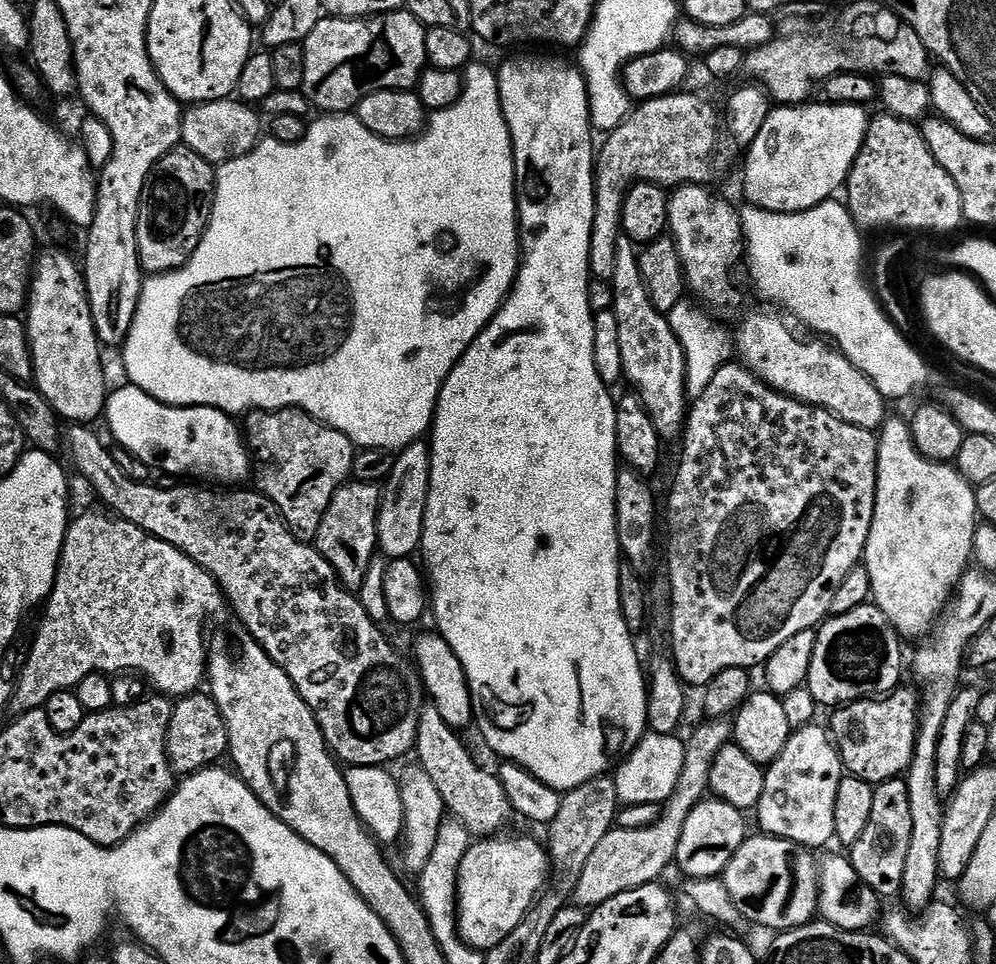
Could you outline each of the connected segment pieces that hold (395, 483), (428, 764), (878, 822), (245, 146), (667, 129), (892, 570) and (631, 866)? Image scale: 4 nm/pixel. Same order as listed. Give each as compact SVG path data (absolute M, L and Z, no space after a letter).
M417 442L406 446L403 452L395 457L392 472L383 481L380 498L380 513L376 523L376 543L379 551L388 560L406 560L420 546L426 502L430 494L430 466L432 450L427 443Z
M425 703L420 711L416 735L416 760L429 774L449 813L463 825L468 834L475 839L489 839L507 829L505 827L514 816L513 808L500 779L495 773L490 774L478 766L459 736L455 729L443 721L436 706Z
M904 778L875 785L870 820L856 842L850 846L850 859L858 878L882 898L901 895L902 874L906 870L906 854L910 850L910 794Z
M236 98L193 104L183 113L180 135L183 147L201 156L207 164L219 166L242 158L256 149L262 139L262 116L255 107Z
M681 90L670 96L654 98L637 103L624 119L624 124L607 133L608 141L604 149L599 149L594 160L596 173L596 213L590 242L590 270L598 281L611 282L614 278L614 265L618 262L618 242L622 239L620 219L624 205L624 193L639 182L659 184L665 190L675 190L681 184L711 185L724 172L724 152L720 149L722 136L722 116L716 113L712 104L707 104L700 96L691 96L688 90Z
M885 419L878 439L874 522L870 526L862 565L869 572L871 599L876 607L886 614L901 638L915 641L927 637L935 629L948 607L948 601L956 596L957 585L973 563L972 547L978 523L976 488L968 484L951 463L925 458L916 449L907 419Z
M709 719L705 723L693 730L692 737L687 737L684 745L686 762L682 764L684 773L674 794L663 805L658 822L638 830L616 826L595 847L577 880L574 900L579 907L594 910L618 894L657 883L660 875L673 867L678 841L682 839L682 826L686 826L690 810L709 795L710 768L714 766L714 758L718 758L718 750L722 750L734 736L733 725L727 719Z

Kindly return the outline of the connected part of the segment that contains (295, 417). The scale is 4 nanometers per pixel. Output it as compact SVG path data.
M284 408L281 412L250 412L245 420L248 421L242 424L242 435L250 453L250 468L254 473L254 480L256 476L255 487L260 495L274 502L280 517L294 535L305 542L315 541L316 531L320 529L320 523L334 494L352 475L352 440L346 438L346 434L329 428L321 420L307 416L299 408Z

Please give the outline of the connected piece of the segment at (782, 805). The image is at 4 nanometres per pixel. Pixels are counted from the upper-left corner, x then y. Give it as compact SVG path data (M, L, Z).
M813 722L793 731L782 754L778 754L773 764L767 765L762 798L754 809L754 815L760 819L761 833L801 844L809 850L833 843L835 800L840 780L846 776L831 731L827 727L819 728L818 725Z

